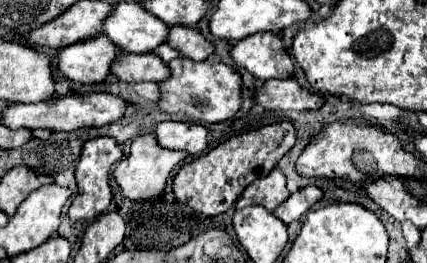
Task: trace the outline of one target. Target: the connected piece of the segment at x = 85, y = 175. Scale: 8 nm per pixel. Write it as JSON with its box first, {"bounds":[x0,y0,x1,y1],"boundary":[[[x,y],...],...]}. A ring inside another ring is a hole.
{"bounds":[68,137,122,221],"boundary":[[[96,137],[84,143],[82,147],[82,157],[80,163],[76,165],[76,181],[78,181],[78,195],[74,197],[70,209],[68,209],[68,217],[72,221],[94,221],[98,219],[104,209],[110,205],[112,201],[112,191],[110,191],[110,183],[108,183],[108,171],[112,167],[112,163],[122,159],[122,149],[120,145],[112,139],[112,137]]]}

